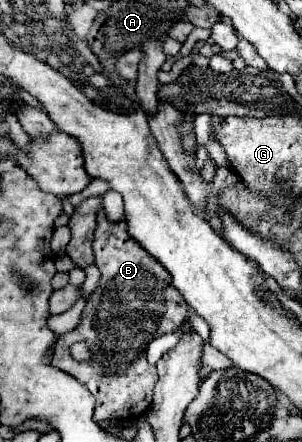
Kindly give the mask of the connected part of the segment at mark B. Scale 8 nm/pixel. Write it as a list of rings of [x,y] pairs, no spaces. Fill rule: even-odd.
[[[100,209],[98,215],[98,227],[94,231],[94,255],[96,255],[96,267],[100,269],[100,281],[98,287],[92,291],[92,295],[86,301],[86,307],[82,311],[80,323],[76,329],[64,333],[56,341],[52,365],[74,379],[78,379],[96,399],[96,409],[94,409],[94,421],[130,421],[140,415],[150,407],[152,403],[152,389],[156,385],[156,365],[150,365],[146,359],[146,345],[152,337],[160,337],[170,331],[178,331],[182,321],[188,315],[188,305],[184,297],[170,285],[170,273],[154,261],[128,233],[126,233],[126,223],[110,223],[104,217],[104,211]],[[84,341],[88,343],[92,351],[90,361],[76,361],[70,355],[70,345]]]

